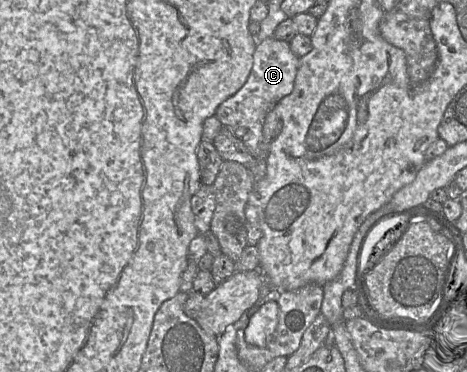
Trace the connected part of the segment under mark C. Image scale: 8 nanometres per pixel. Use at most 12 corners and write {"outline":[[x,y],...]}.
{"outline":[[257,42],[245,84],[216,110],[255,159],[265,118],[293,91],[289,42]]}

